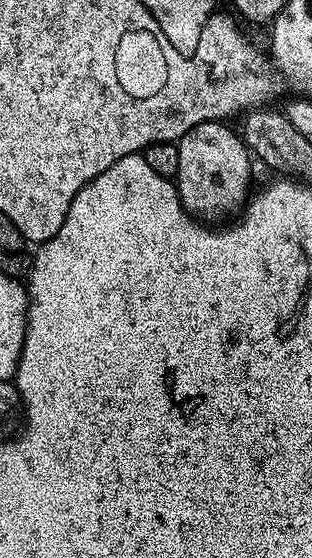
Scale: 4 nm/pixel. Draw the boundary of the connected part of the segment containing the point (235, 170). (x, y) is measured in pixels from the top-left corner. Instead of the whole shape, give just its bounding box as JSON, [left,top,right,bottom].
[175,122,254,218]

